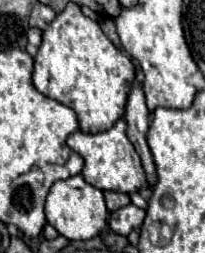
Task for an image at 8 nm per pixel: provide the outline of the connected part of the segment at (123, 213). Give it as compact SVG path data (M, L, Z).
M130 203L130 205L126 205L126 207L122 207L122 209L114 211L114 213L110 213L110 221L108 223L110 223L110 229L114 233L128 235L132 229L136 229L136 227L142 225L144 217L146 217L146 211Z

